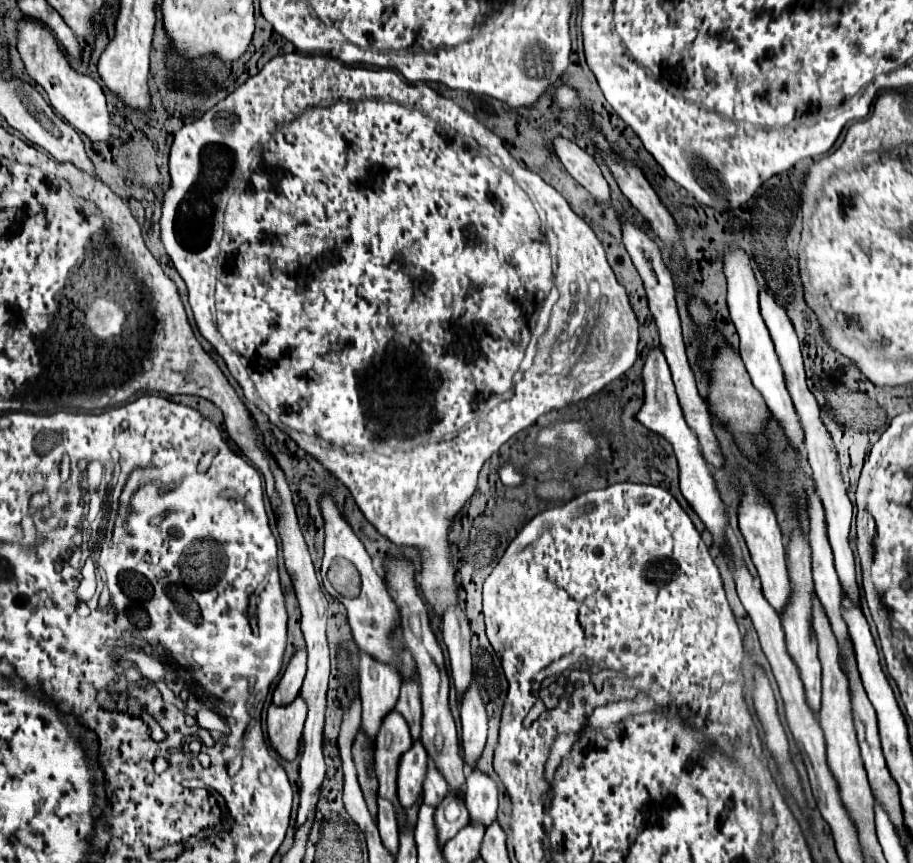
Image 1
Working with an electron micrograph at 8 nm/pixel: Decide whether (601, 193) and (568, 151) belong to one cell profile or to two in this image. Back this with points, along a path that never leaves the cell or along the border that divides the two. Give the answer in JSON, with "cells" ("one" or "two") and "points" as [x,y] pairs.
{"cells":"one","points":[[586,174]]}

